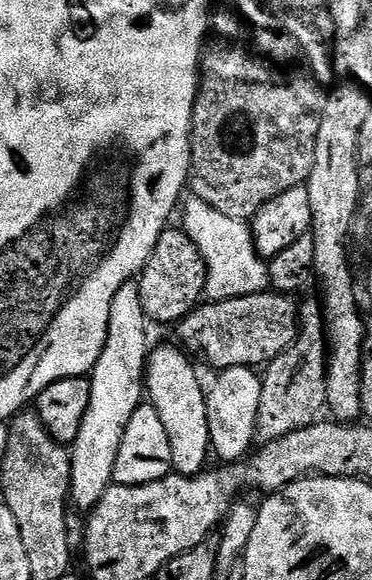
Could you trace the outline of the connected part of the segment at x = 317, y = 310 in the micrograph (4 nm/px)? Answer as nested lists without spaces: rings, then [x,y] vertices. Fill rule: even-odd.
[[[312,297],[297,307],[297,330],[295,339],[285,353],[268,363],[261,378],[261,409],[257,409],[255,434],[260,444],[272,443],[297,429],[305,429],[324,414],[327,405],[327,328],[323,326],[323,308],[318,298]]]

